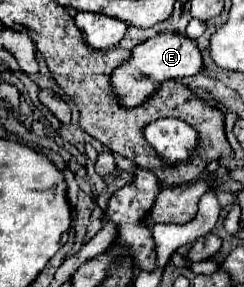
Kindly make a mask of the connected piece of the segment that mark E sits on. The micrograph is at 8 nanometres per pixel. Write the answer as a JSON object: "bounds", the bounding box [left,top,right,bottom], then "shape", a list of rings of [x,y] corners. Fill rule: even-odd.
{"bounds":[111,32,203,106],"shape":[[[159,32],[153,38],[133,48],[131,58],[115,70],[115,74],[111,76],[111,82],[125,106],[137,106],[155,92],[157,88],[155,82],[195,76],[201,70],[203,70],[203,56],[197,46],[197,40],[179,32]]]}

